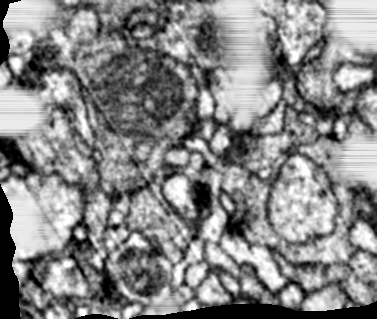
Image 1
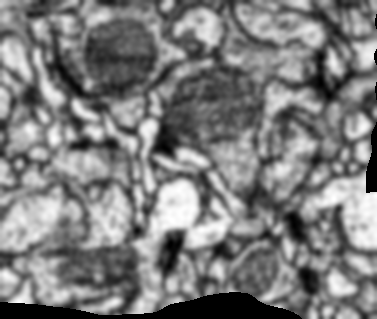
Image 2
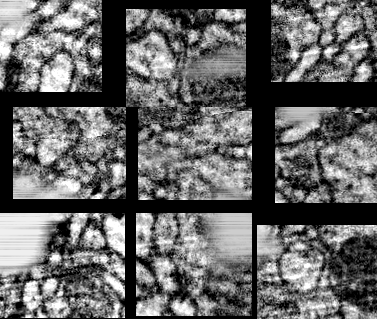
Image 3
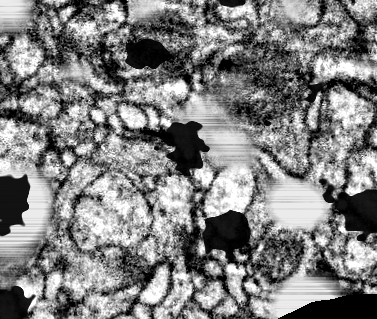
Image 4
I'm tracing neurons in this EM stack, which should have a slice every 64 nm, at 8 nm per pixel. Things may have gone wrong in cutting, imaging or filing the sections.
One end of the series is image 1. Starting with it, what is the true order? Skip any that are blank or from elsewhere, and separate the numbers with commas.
1, 4, 2, 3

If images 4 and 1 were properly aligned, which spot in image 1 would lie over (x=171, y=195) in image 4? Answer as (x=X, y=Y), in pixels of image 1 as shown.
(x=242, y=189)

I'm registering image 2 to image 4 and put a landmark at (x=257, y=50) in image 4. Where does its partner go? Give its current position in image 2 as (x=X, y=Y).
(x=213, y=70)

